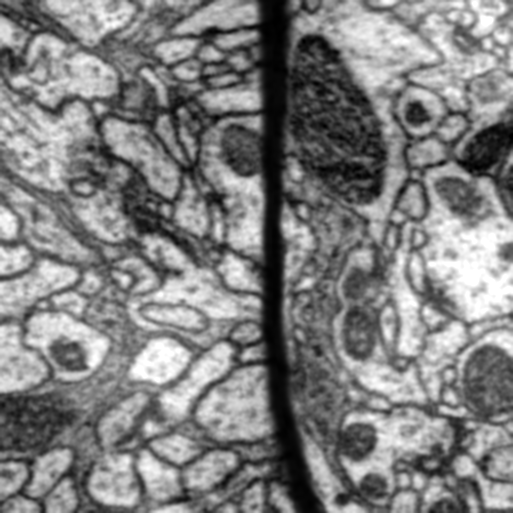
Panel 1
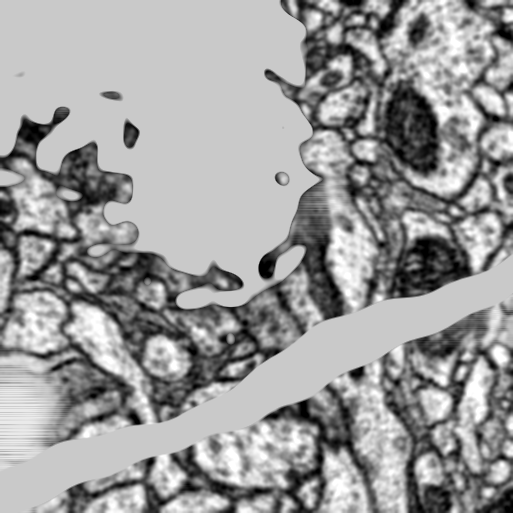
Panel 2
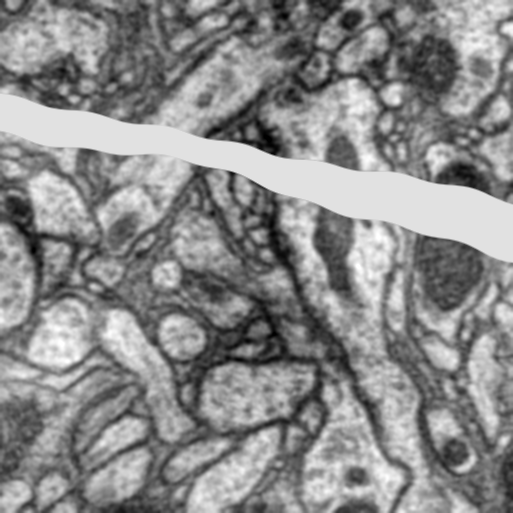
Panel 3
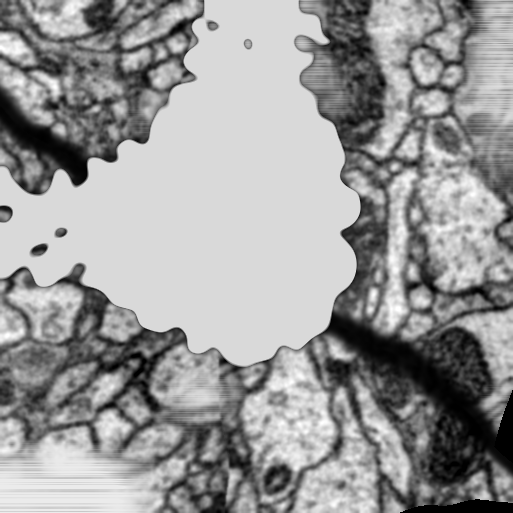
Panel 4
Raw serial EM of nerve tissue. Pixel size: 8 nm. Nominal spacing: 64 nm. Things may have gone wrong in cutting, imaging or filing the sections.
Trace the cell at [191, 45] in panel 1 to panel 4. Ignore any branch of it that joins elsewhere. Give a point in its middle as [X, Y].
[139, 60]

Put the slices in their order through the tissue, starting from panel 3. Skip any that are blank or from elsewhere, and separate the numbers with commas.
3, 2, 4, 1

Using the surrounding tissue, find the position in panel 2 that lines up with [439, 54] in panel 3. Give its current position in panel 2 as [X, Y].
[415, 118]

